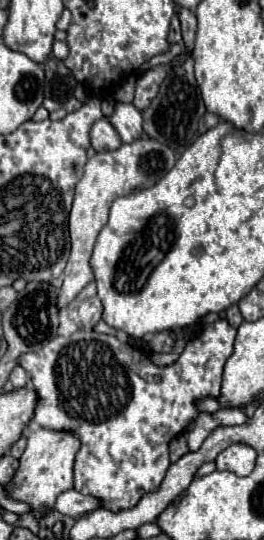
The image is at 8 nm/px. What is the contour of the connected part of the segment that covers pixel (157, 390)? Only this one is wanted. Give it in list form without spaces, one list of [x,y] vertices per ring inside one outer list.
[[[227,320],[207,324],[203,332],[187,340],[177,362],[165,368],[155,366],[145,352],[131,348],[117,336],[107,336],[93,330],[77,330],[69,338],[55,336],[37,352],[21,354],[17,362],[29,372],[37,394],[33,420],[43,428],[71,432],[81,440],[81,448],[75,456],[75,490],[103,500],[105,508],[117,512],[133,508],[143,494],[159,488],[171,464],[171,438],[181,434],[199,414],[195,406],[199,398],[219,396],[219,380],[223,374],[223,364],[227,362],[227,356],[231,356],[235,332],[237,330],[231,328]]]

